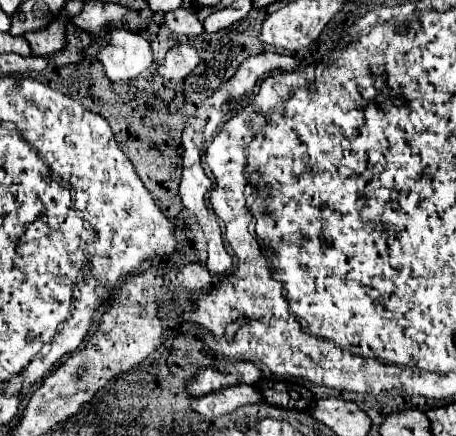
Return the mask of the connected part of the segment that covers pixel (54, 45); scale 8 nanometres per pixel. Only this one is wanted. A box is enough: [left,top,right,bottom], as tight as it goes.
[25,17,69,57]

